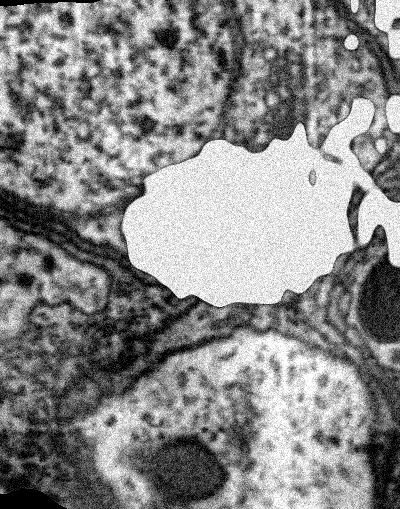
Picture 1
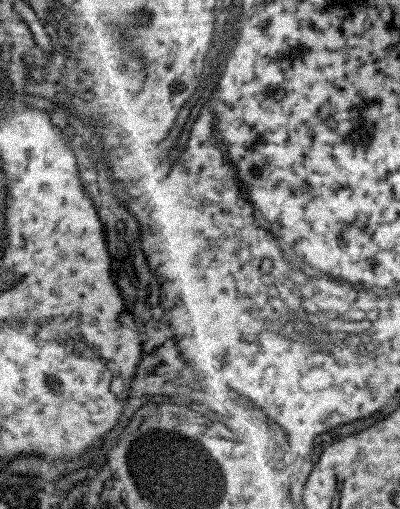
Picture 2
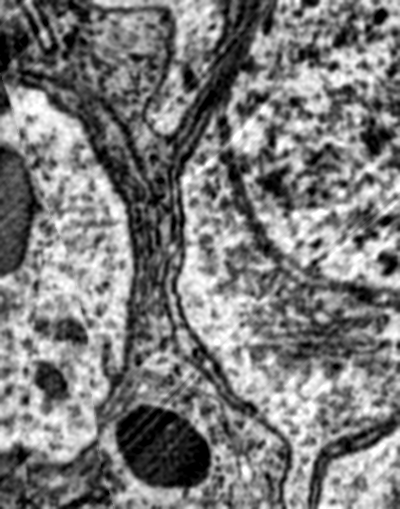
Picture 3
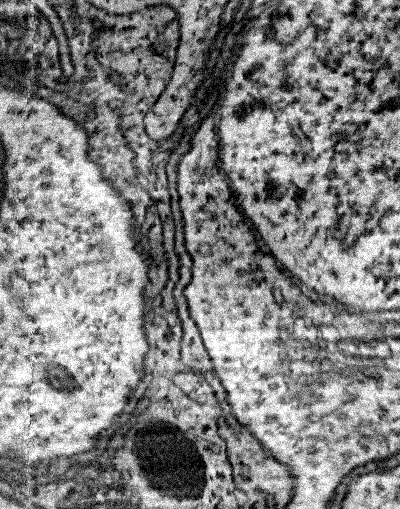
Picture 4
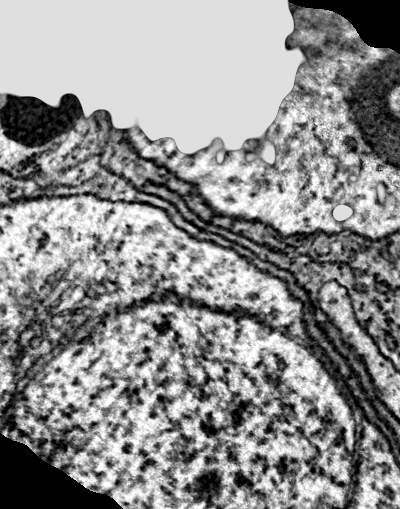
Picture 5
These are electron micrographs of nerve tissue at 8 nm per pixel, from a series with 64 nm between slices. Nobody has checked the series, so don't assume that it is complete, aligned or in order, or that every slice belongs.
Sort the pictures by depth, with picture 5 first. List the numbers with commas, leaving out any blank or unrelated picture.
5, 4, 3, 2, 1

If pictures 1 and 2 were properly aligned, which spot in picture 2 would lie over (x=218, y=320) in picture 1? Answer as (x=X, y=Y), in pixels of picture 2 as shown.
(x=124, y=278)

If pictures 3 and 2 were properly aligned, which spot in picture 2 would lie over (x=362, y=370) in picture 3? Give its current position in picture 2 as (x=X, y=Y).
(x=356, y=364)

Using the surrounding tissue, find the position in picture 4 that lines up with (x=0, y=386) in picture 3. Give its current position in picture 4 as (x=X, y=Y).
(x=2, y=378)

